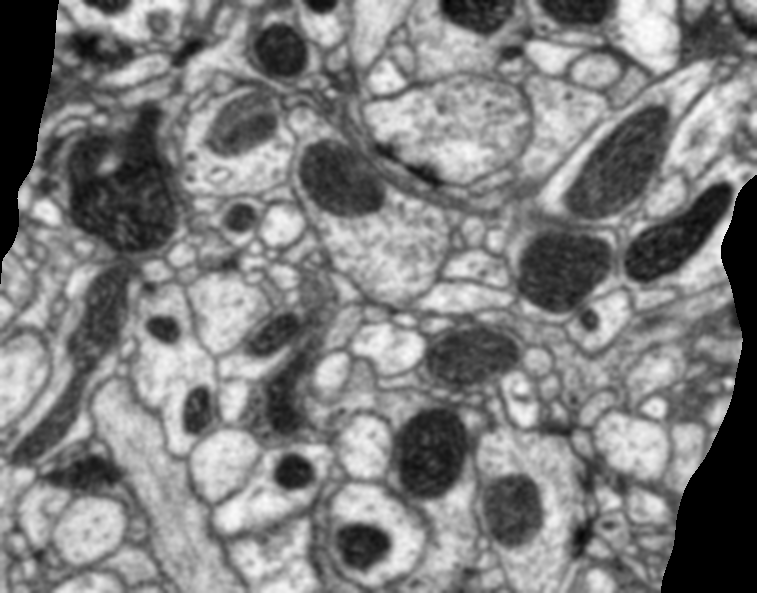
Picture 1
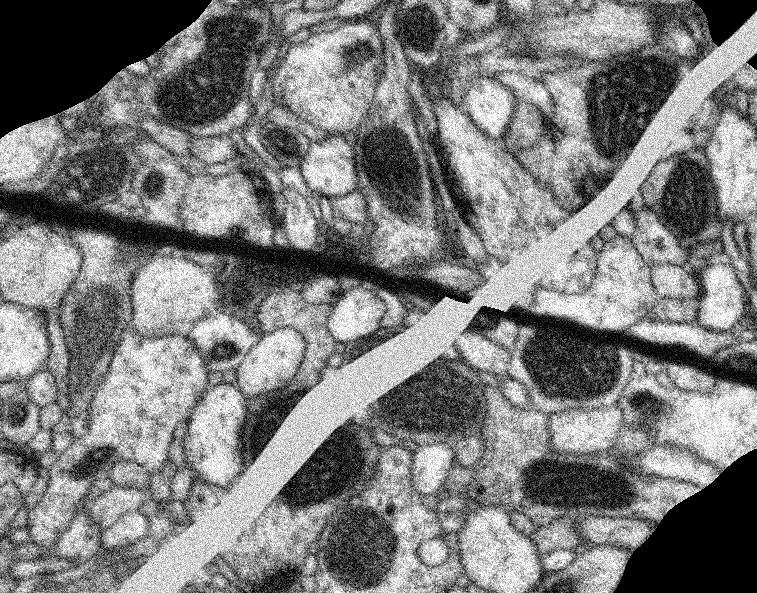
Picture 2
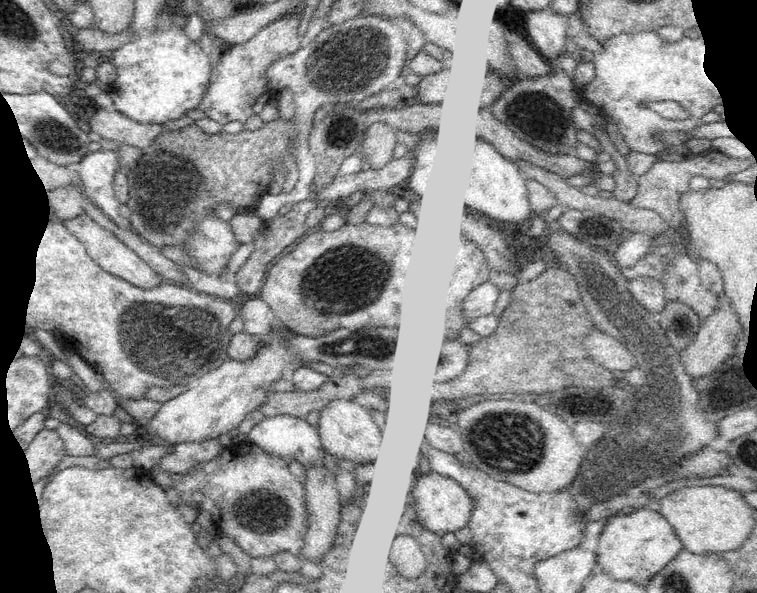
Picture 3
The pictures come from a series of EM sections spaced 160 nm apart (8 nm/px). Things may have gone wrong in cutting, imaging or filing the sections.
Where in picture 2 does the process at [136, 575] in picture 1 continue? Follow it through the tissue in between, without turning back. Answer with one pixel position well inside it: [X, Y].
[58, 358]

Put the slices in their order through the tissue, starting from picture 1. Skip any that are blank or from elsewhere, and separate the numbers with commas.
1, 2, 3

